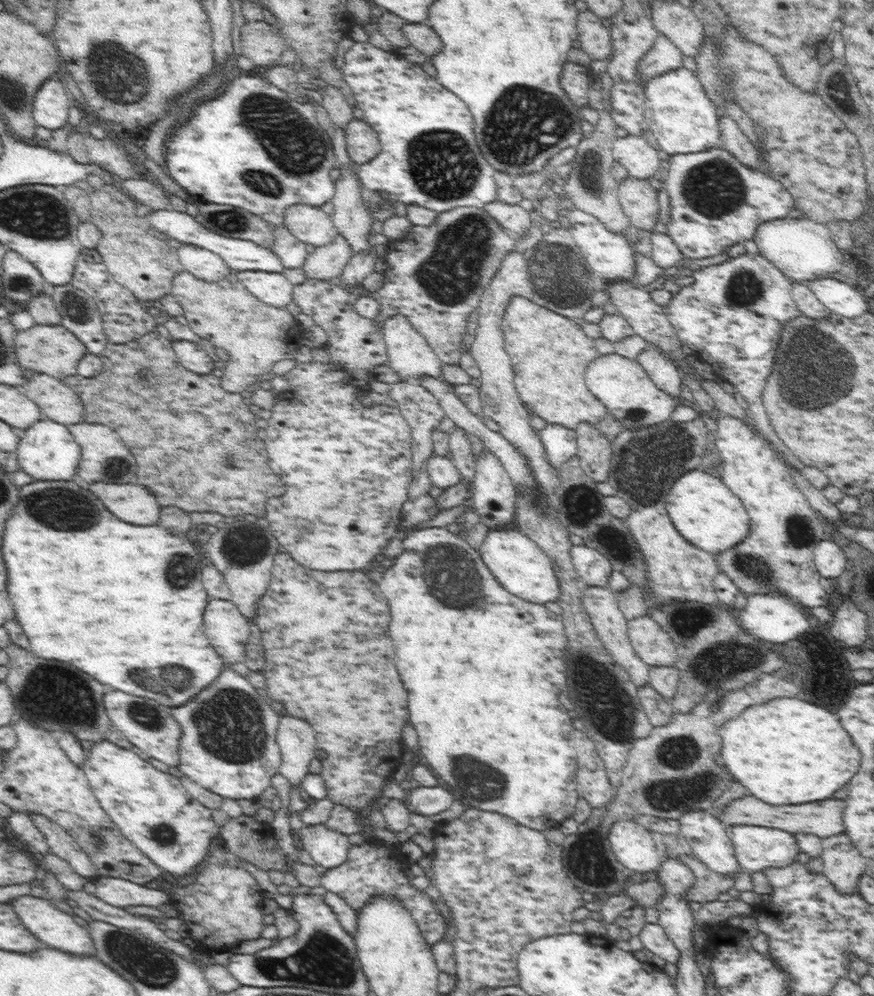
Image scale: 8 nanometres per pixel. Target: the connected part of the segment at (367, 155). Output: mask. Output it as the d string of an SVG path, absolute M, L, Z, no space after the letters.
M355 118L345 132L347 154L356 165L364 164L381 151L377 133L365 121Z

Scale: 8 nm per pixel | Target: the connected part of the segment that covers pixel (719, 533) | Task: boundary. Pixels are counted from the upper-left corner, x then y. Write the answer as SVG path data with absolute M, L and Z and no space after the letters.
M702 468L689 471L672 484L666 496L666 510L676 530L694 546L714 556L734 548L750 532L750 517L738 496L728 496L730 490L722 484L717 474L704 472Z

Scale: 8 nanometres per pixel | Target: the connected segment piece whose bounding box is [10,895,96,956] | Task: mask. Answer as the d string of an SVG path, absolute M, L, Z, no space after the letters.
M31 895L19 896L10 902L21 923L48 948L56 948L75 956L96 956L96 948L88 928L64 911L59 910L48 898Z

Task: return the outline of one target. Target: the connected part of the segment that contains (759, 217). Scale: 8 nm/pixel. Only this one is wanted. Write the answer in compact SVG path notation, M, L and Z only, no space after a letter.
M724 147L711 148L704 152L671 155L669 164L668 172L662 176L671 208L671 220L666 225L666 230L684 257L708 258L722 254L734 244L753 240L759 224L784 218L790 214L790 210L795 209L794 198L786 192L786 188L780 182L744 166Z

